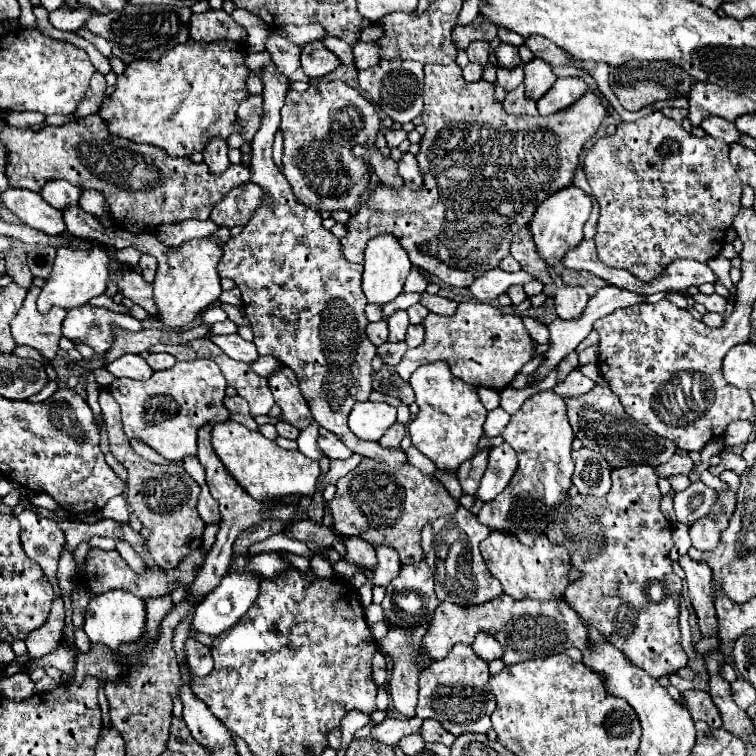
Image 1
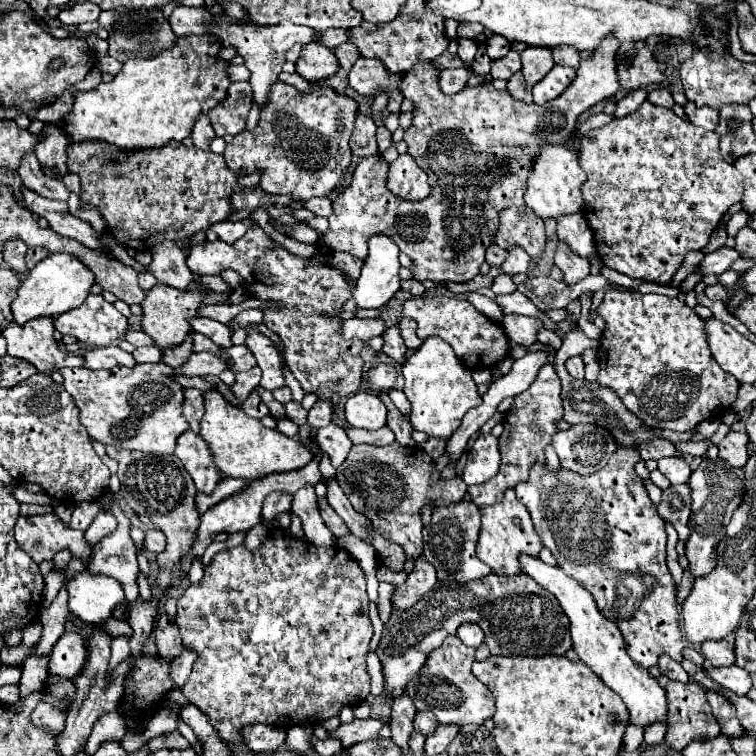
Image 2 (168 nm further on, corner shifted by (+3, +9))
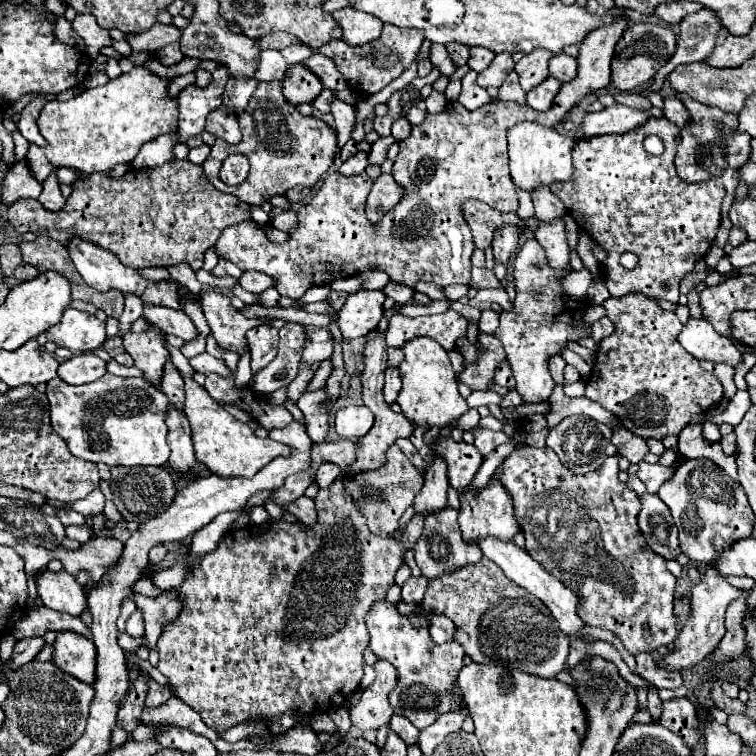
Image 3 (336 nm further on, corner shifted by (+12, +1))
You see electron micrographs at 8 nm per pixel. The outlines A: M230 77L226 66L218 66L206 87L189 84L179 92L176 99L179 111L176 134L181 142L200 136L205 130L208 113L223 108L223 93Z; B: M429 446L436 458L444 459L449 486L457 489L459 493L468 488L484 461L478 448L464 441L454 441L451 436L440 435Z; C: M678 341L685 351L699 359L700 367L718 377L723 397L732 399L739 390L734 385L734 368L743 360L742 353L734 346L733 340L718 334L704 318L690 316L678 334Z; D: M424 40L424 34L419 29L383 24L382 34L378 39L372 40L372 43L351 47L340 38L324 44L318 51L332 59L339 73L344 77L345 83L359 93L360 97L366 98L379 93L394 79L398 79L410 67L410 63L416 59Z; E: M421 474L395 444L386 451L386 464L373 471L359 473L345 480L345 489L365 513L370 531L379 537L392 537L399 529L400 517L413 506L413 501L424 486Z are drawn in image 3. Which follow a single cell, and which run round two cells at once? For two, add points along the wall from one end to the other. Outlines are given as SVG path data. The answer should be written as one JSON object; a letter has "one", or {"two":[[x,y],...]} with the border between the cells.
{"A":"one","B":"one","C":{"two":[[699,360],[704,358],[716,362],[726,362],[733,368]]},"D":"one","E":"one"}

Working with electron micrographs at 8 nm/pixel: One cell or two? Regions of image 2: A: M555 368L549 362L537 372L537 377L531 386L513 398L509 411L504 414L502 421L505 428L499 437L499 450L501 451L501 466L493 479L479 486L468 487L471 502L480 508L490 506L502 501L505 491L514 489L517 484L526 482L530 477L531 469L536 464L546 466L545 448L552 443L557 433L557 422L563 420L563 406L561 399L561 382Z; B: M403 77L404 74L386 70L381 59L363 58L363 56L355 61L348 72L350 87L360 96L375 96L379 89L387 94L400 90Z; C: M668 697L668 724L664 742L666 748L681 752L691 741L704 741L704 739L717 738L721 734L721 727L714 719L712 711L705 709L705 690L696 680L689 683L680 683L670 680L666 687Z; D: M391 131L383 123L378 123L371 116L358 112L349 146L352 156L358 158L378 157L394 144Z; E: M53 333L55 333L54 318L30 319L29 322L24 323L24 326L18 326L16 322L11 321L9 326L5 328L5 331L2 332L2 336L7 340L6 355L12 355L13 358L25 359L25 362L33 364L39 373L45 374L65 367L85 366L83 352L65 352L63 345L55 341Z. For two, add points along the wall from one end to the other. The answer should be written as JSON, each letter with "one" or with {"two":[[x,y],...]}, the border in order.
{"A":"one","B":"one","C":"one","D":{"two":[[378,123],[375,130],[375,140],[377,149],[381,153]]},"E":"one"}

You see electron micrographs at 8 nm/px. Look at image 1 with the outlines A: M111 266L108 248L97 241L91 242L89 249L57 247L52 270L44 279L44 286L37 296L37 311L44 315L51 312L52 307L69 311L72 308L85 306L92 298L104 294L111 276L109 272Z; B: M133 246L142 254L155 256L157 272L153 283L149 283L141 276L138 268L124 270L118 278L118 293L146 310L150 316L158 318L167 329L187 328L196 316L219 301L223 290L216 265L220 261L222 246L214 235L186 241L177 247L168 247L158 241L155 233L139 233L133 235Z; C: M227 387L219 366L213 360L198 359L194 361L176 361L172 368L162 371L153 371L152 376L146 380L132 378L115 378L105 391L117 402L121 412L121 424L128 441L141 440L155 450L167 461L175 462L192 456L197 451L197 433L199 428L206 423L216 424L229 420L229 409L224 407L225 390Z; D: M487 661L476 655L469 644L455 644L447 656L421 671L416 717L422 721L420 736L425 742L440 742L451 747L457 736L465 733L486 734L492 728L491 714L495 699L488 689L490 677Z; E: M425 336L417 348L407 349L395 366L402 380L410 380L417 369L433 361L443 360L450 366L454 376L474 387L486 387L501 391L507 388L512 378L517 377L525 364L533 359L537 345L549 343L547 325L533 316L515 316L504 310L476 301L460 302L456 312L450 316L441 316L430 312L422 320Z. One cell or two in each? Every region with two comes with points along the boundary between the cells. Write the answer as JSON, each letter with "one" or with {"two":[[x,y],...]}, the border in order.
{"A":"one","B":{"two":[[153,283],[152,298],[156,309],[155,315]]},"C":"one","D":{"two":[[423,720],[427,718],[435,719],[455,737]]},"E":{"two":[[522,317],[521,321],[525,330],[537,344]]}}

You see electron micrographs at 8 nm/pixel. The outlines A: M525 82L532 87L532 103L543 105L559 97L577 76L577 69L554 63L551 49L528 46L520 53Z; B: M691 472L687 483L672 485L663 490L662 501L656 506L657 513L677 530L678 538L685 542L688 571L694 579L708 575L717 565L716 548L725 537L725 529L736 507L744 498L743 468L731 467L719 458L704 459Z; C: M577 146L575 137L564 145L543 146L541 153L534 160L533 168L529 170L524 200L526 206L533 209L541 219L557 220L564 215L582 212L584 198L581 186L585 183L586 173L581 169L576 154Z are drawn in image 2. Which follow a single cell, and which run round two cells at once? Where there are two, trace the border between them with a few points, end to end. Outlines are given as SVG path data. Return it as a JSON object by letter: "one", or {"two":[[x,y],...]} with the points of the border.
{"A":{"two":[[556,64],[544,76],[532,88]]},"B":{"two":[[687,482],[691,491],[691,503],[690,514],[687,519],[689,534],[685,541]]},"C":"one"}

